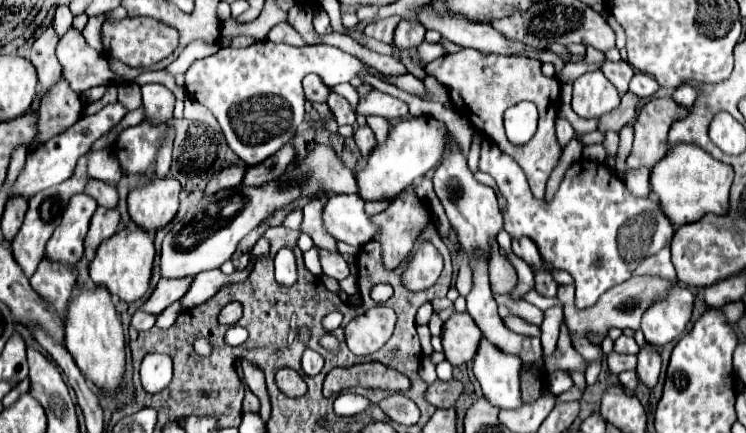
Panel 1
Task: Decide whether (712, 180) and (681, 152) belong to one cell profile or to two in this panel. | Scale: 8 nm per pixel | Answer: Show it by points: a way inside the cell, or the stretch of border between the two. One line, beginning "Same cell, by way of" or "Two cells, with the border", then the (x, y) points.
Same cell, by way of (692, 156)

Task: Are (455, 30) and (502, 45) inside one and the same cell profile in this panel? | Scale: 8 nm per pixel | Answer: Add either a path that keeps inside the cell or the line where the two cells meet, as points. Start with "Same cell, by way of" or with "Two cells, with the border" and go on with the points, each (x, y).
Same cell, by way of (479, 40)

